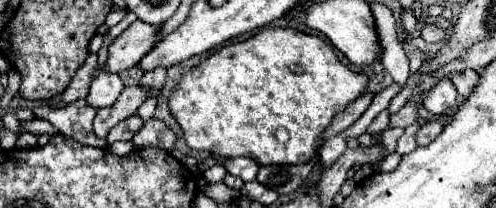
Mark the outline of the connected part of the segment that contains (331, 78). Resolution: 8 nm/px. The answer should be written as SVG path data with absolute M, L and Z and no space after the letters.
M264 28L258 34L250 36L244 42L236 42L236 44L228 44L222 46L218 52L214 52L210 58L206 58L202 64L194 66L190 72L186 72L178 84L178 88L172 92L168 106L172 116L176 118L176 122L180 124L180 128L184 130L184 138L188 142L190 148L194 150L206 150L212 152L220 158L238 158L238 156L248 156L252 160L256 160L260 166L270 166L270 164L306 164L310 160L314 160L320 152L320 140L322 134L326 132L328 124L332 122L332 118L336 114L340 114L346 106L350 106L356 98L360 98L364 94L368 86L368 76L364 72L352 72L346 64L342 64L336 56L336 52L320 38L314 34L306 34L300 30L292 30L292 28Z

